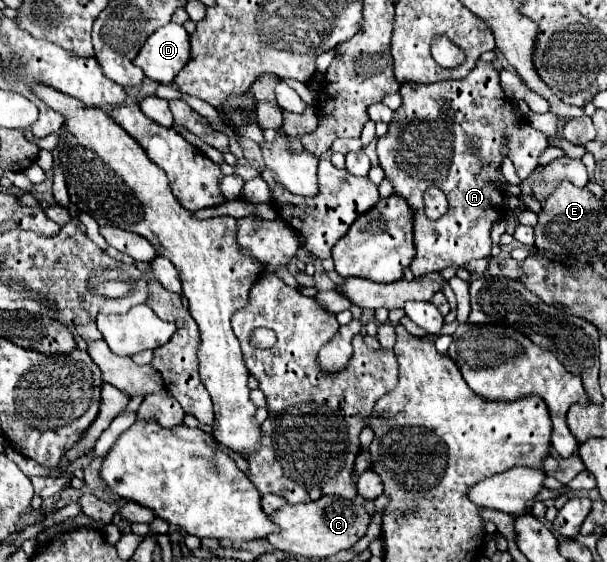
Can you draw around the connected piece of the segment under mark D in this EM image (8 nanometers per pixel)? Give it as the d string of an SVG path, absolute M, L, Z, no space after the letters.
M169 22L153 32L135 58L147 78L173 82L177 72L189 62L189 34L183 26Z

